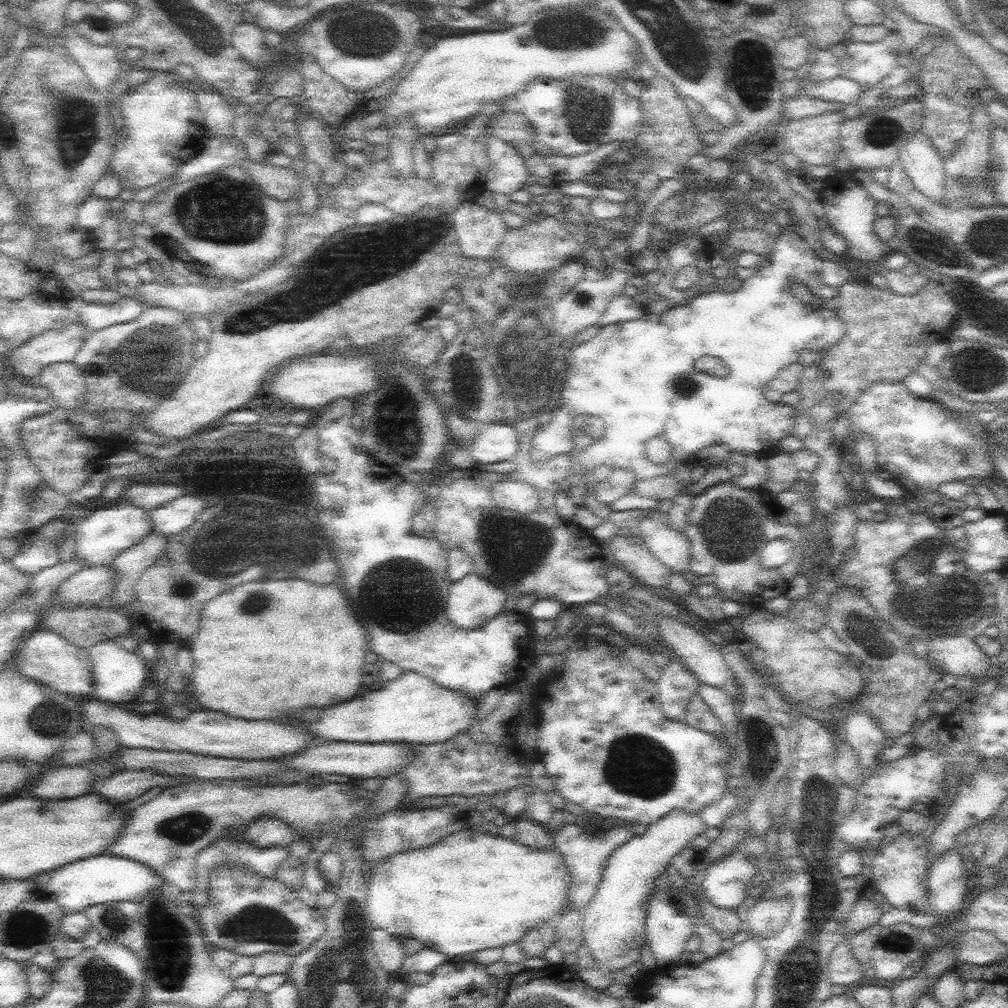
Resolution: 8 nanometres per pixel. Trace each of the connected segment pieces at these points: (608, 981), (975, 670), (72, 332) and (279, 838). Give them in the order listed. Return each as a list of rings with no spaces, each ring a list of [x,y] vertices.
[[[676,809],[648,826],[645,834],[636,835],[632,840],[620,846],[608,859],[603,881],[600,882],[600,886],[588,906],[582,911],[583,937],[585,938],[583,944],[588,946],[594,959],[594,964],[590,968],[580,967],[581,980],[588,986],[594,990],[608,990],[614,982],[612,972],[618,972],[640,960],[640,950],[646,943],[647,904],[654,892],[654,882],[659,876],[665,876],[667,868],[673,862],[672,858],[680,854],[686,847],[690,847],[694,839],[705,834],[706,827],[706,823],[699,814],[691,814],[686,809]]]
[[[954,634],[934,638],[927,644],[929,656],[938,660],[941,668],[948,674],[971,676],[974,683],[986,674],[992,659],[975,641],[974,637]]]
[[[80,321],[56,327],[31,338],[13,350],[12,368],[16,377],[32,380],[44,368],[62,362],[72,362],[87,339],[87,326]]]
[[[263,816],[248,824],[245,836],[256,849],[270,849],[274,846],[290,847],[297,833],[283,820],[273,816]]]

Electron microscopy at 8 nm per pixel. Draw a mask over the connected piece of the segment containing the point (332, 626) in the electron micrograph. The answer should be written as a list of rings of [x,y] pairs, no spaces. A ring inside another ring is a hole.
[[[270,580],[270,582],[248,582],[242,586],[236,586],[234,590],[227,590],[219,594],[214,600],[208,602],[204,607],[201,616],[201,625],[196,638],[193,638],[192,646],[188,645],[192,650],[194,661],[194,670],[192,676],[187,679],[187,684],[191,686],[188,697],[192,702],[196,702],[194,706],[200,706],[201,709],[216,711],[216,713],[225,713],[234,718],[242,718],[246,721],[264,721],[274,720],[278,715],[284,713],[294,713],[294,715],[310,709],[314,706],[316,709],[324,709],[333,705],[344,703],[355,698],[358,689],[362,684],[362,666],[364,666],[364,654],[372,651],[371,637],[366,632],[366,628],[356,620],[354,612],[348,606],[348,598],[344,596],[342,588],[332,582],[328,586],[318,586],[312,582],[304,582],[304,580]]]

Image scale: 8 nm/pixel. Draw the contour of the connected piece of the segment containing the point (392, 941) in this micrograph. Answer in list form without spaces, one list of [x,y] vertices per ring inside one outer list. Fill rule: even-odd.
[[[374,928],[371,932],[371,939],[380,966],[396,975],[407,957],[403,939],[380,928]]]

